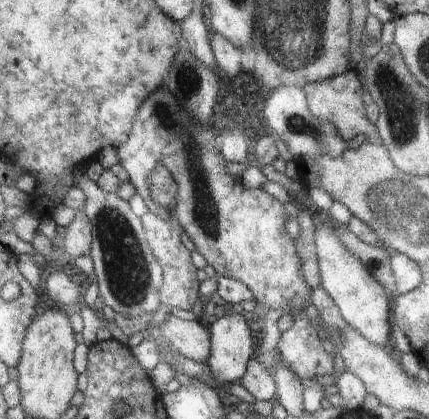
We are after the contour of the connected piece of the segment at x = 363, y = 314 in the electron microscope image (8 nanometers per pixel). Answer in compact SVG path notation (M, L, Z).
M326 216L315 217L316 229L314 241L316 244L316 255L320 266L321 287L339 307L341 316L350 324L353 332L357 332L374 342L377 346L385 349L389 346L391 338L391 304L387 298L387 292L383 285L371 276L370 272L346 249L341 239L333 234L333 226L327 222Z

